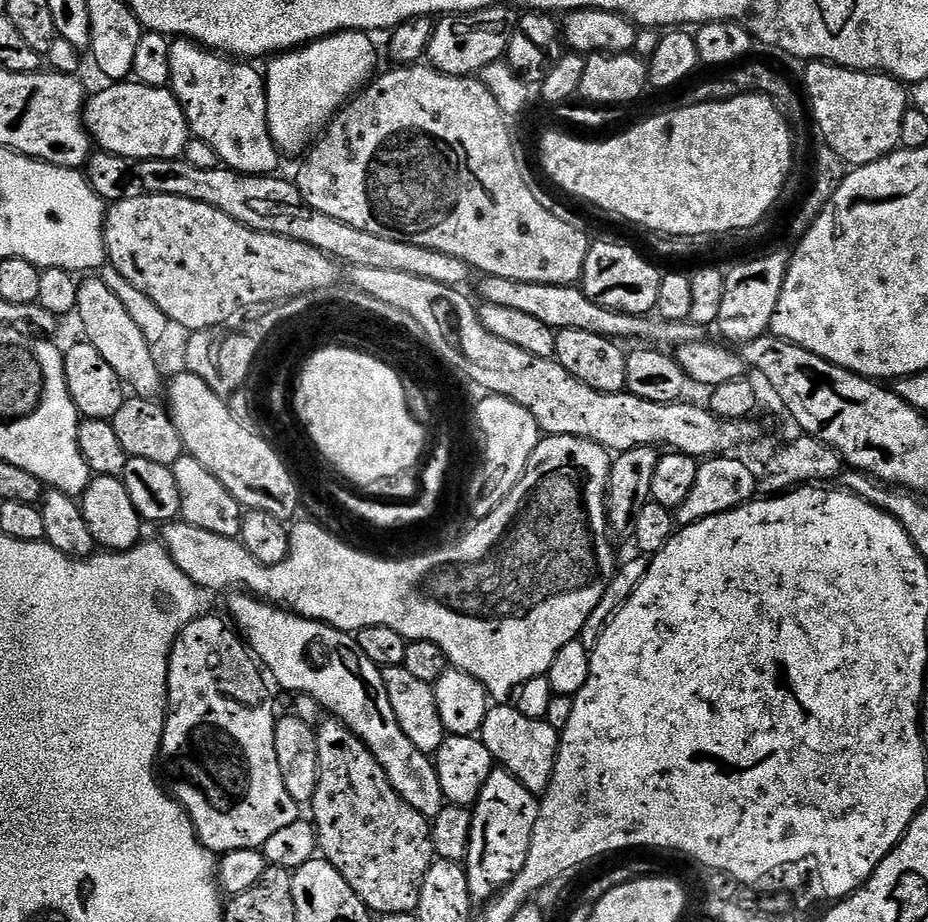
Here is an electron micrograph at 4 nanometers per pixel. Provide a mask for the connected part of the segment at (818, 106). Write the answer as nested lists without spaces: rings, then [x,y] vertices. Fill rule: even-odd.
[[[822,60],[811,61],[804,72],[804,88],[808,91],[808,104],[812,107],[812,116],[820,127],[823,143],[840,154],[848,166],[869,164],[889,156],[901,147],[902,118],[910,107],[910,92],[905,85],[883,72],[856,72],[852,68],[843,68]]]

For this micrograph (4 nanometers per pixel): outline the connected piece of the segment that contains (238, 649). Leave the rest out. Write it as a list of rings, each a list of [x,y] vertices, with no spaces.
[[[201,614],[195,620],[185,624],[184,629],[176,635],[176,641],[172,643],[172,653],[168,659],[168,720],[164,724],[164,741],[160,744],[162,768],[164,764],[169,778],[176,783],[177,792],[174,792],[174,798],[188,811],[197,838],[213,854],[223,854],[243,848],[263,849],[266,838],[270,838],[277,830],[290,826],[290,822],[301,819],[302,816],[301,805],[296,804],[294,798],[290,798],[290,790],[286,790],[286,782],[282,782],[282,766],[278,766],[278,750],[274,750],[274,730],[278,711],[276,712],[276,704],[272,701],[267,686],[264,685],[265,673],[262,671],[261,665],[254,659],[247,643],[233,631],[229,621],[225,620]]]

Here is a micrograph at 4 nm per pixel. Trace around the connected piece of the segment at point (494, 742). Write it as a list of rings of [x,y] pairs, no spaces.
[[[500,702],[489,707],[478,739],[486,746],[486,750],[490,750],[493,761],[503,771],[514,774],[514,778],[518,778],[522,786],[537,794],[548,791],[548,783],[552,780],[556,755],[560,749],[560,732],[545,719],[526,718],[526,714],[518,714],[516,708]]]

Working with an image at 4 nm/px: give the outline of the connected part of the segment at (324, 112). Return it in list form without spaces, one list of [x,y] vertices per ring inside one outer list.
[[[335,32],[302,48],[279,53],[271,61],[268,72],[266,68],[268,125],[272,140],[285,157],[307,153],[333,116],[373,79],[377,68],[372,40],[367,32]]]

